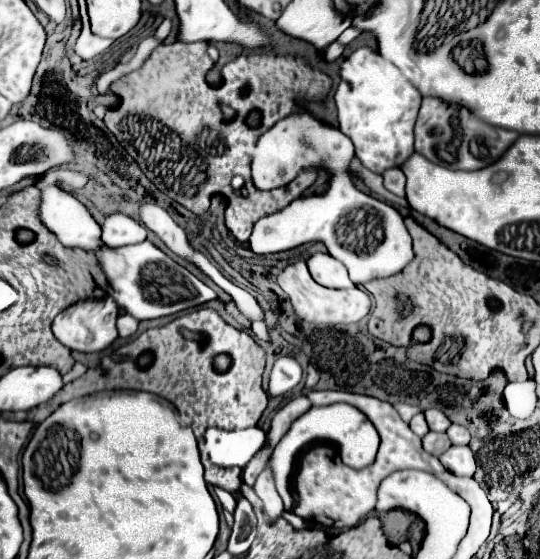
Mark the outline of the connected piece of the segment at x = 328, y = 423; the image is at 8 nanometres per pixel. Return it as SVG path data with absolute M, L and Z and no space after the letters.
M334 403L334 405L326 405L326 407L310 407L298 421L294 421L294 425L288 429L288 433L282 437L282 441L274 447L272 455L270 455L270 469L274 475L274 483L276 489L284 501L286 511L292 509L292 495L290 495L290 487L288 487L288 479L292 473L292 463L294 463L294 455L314 443L314 441L330 441L336 443L338 451L340 451L341 460L354 469L362 469L368 467L378 451L378 443L380 437L374 429L374 425L368 421L366 415L362 415L356 407L346 405L346 403Z

